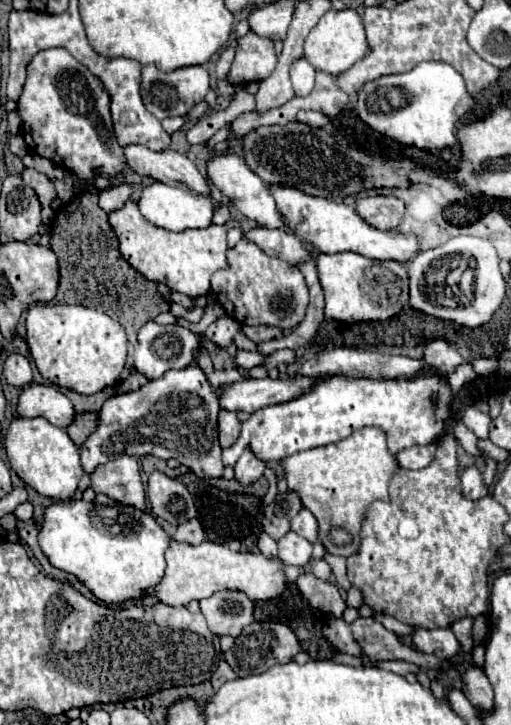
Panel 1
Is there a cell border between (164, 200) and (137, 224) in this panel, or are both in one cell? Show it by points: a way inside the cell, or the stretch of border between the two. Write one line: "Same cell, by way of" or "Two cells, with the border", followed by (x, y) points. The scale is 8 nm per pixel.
Two cells, with the border (137, 202), (140, 212), (146, 220), (166, 230), (181, 232), (187, 229), (204, 229), (213, 224)

